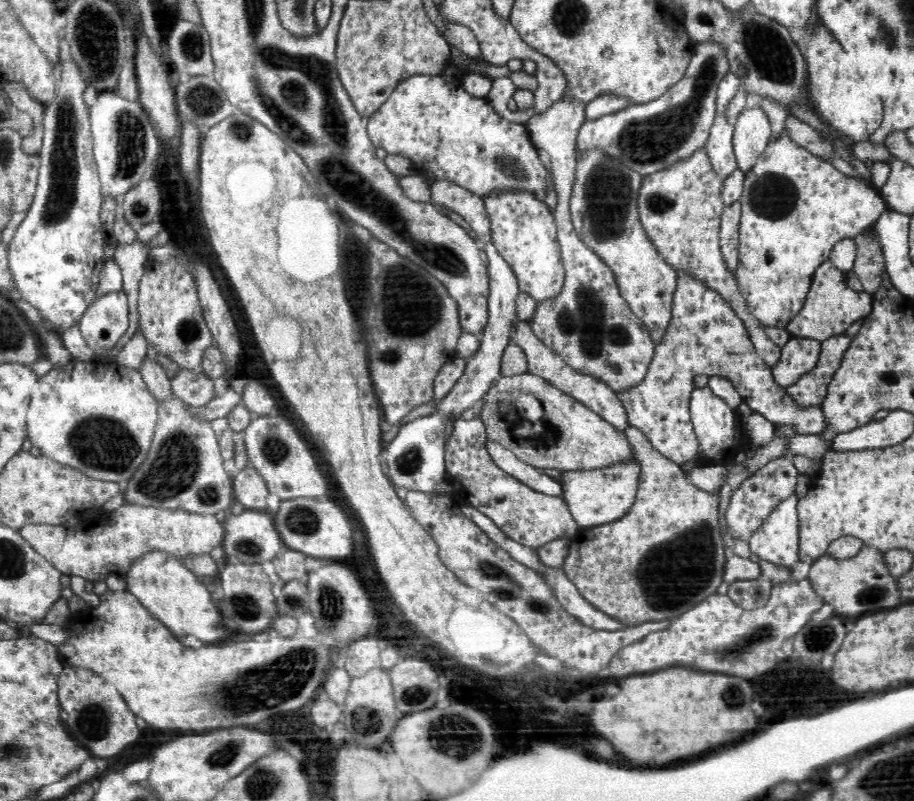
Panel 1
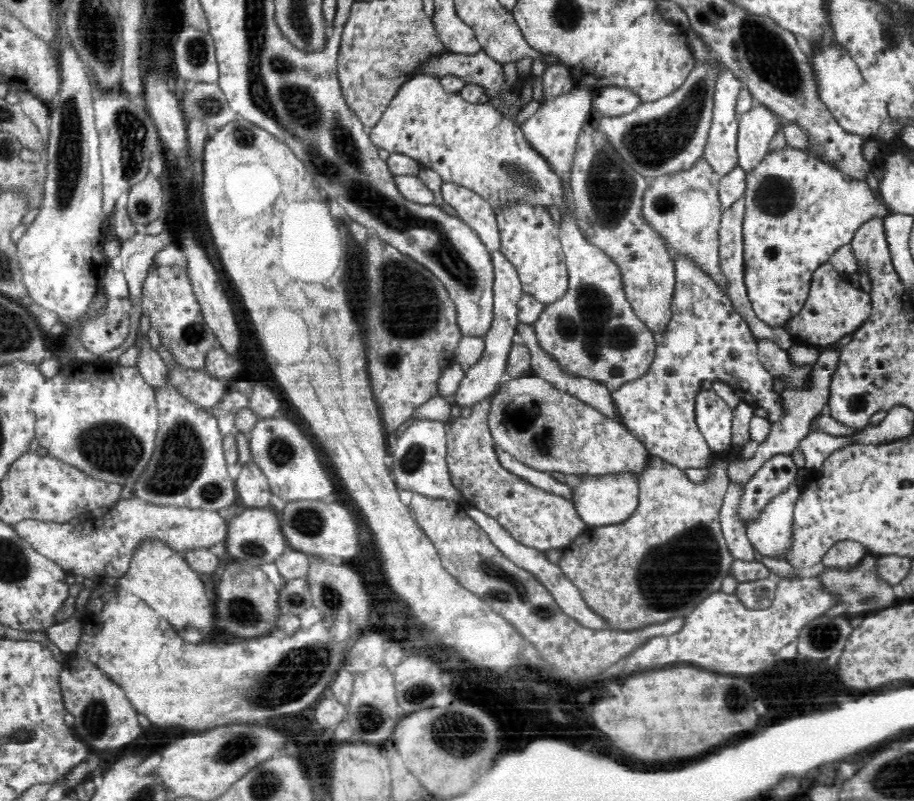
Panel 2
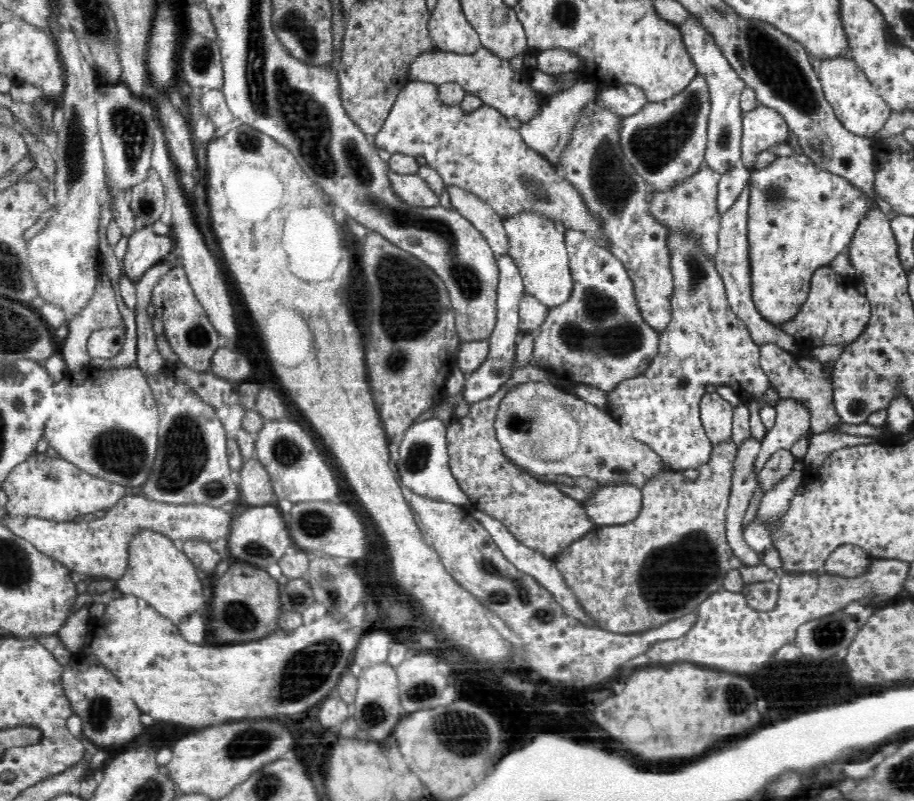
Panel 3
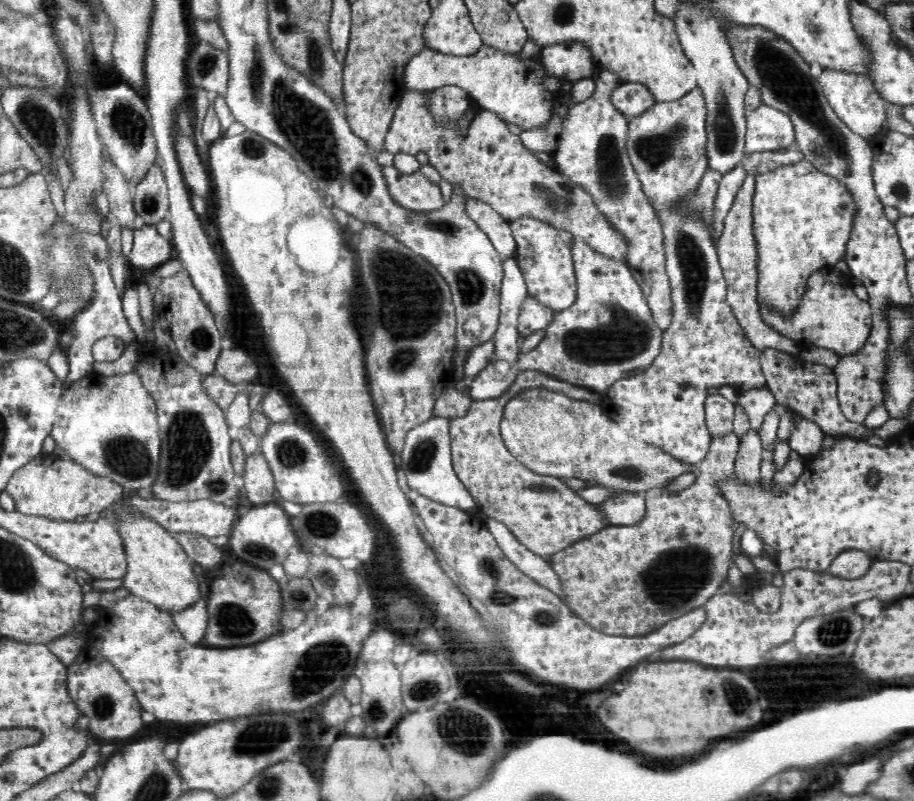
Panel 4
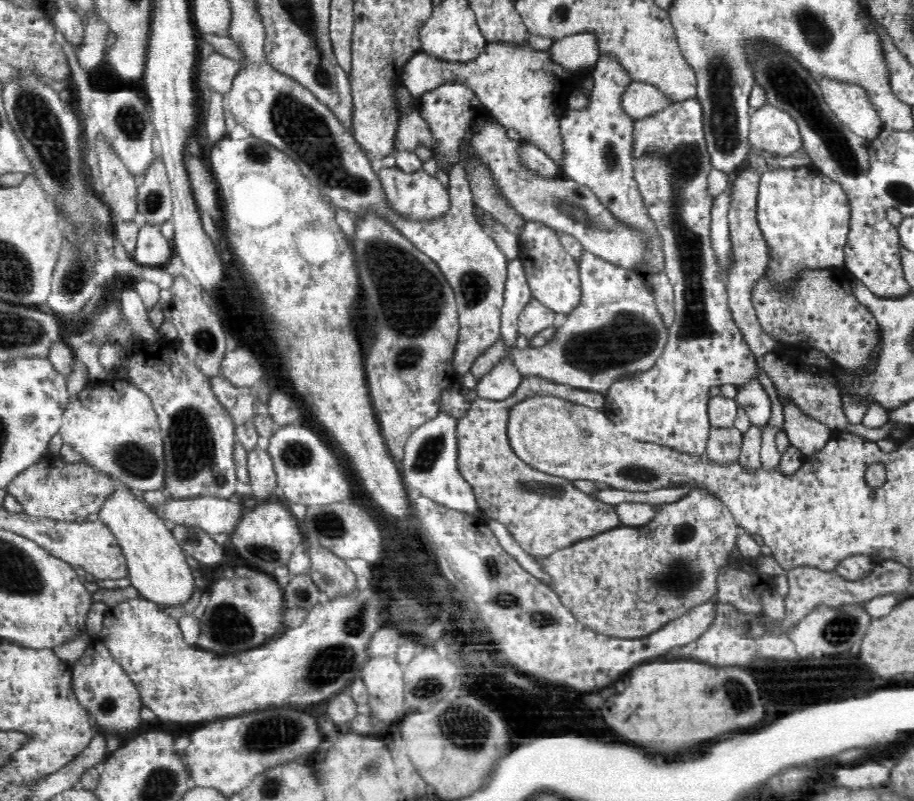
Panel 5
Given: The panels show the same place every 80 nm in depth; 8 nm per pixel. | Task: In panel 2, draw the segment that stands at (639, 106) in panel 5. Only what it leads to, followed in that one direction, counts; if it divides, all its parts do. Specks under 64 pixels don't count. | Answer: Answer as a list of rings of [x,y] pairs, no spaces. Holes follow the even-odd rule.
[[[610,86],[595,95],[591,107],[604,117],[618,117],[636,110],[640,104],[642,100],[629,88]]]

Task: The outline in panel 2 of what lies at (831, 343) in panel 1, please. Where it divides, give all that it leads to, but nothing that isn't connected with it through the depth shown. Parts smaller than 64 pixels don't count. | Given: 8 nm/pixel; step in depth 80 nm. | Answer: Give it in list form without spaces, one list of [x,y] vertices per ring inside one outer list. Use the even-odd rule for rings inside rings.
[[[836,344],[828,345],[819,354],[818,360],[813,364],[812,374],[807,378],[807,385],[799,389],[784,389],[780,395],[782,405],[784,405],[784,414],[780,416],[778,422],[770,424],[770,434],[764,442],[759,443],[758,450],[747,459],[741,461],[732,461],[728,465],[727,473],[729,484],[745,484],[754,476],[760,467],[773,456],[778,454],[791,454],[792,450],[796,449],[800,439],[806,436],[811,430],[809,429],[811,420],[820,413],[825,412],[829,399],[829,390],[831,380],[836,373],[838,362],[840,362],[840,349],[836,349]]]

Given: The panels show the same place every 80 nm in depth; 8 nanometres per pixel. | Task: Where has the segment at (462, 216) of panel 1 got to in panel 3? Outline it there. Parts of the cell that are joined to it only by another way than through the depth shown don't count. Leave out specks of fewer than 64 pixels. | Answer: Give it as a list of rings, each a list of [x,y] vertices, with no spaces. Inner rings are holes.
[[[458,186],[446,187],[452,207],[467,218],[482,235],[496,256],[508,252],[508,237],[501,217],[488,203]]]

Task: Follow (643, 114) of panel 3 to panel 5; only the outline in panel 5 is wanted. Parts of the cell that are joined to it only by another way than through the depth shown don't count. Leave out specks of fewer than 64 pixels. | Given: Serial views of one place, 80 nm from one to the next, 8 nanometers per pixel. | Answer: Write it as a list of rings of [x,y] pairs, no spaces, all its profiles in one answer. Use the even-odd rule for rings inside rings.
[[[688,98],[688,100],[674,104],[670,109],[667,109],[664,113],[660,113],[657,116],[648,117],[646,119],[636,119],[632,143],[632,159],[633,159],[633,174],[634,179],[638,183],[638,188],[644,201],[645,212],[648,212],[650,220],[654,222],[657,227],[659,237],[662,241],[662,252],[665,256],[665,273],[669,278],[670,284],[673,288],[674,302],[675,302],[675,317],[673,323],[667,327],[669,335],[667,344],[664,347],[663,354],[655,362],[655,365],[647,372],[640,373],[631,377],[630,379],[624,379],[622,381],[616,381],[612,383],[612,386],[604,392],[605,403],[604,413],[606,416],[614,422],[614,424],[620,426],[620,430],[632,437],[636,441],[656,443],[660,446],[671,447],[672,450],[686,451],[688,454],[707,456],[706,448],[710,434],[710,415],[707,413],[709,409],[709,402],[711,400],[710,388],[712,386],[722,386],[723,384],[735,384],[740,387],[742,383],[749,382],[752,378],[758,377],[757,362],[752,354],[752,350],[749,349],[748,343],[744,341],[744,335],[737,328],[734,322],[731,310],[728,306],[727,297],[727,280],[721,278],[719,270],[717,270],[716,253],[713,252],[711,241],[711,208],[715,198],[710,194],[707,189],[707,176],[711,173],[712,160],[710,154],[707,151],[707,142],[705,141],[704,124],[703,124],[703,110],[701,109],[700,102],[697,98]]]

